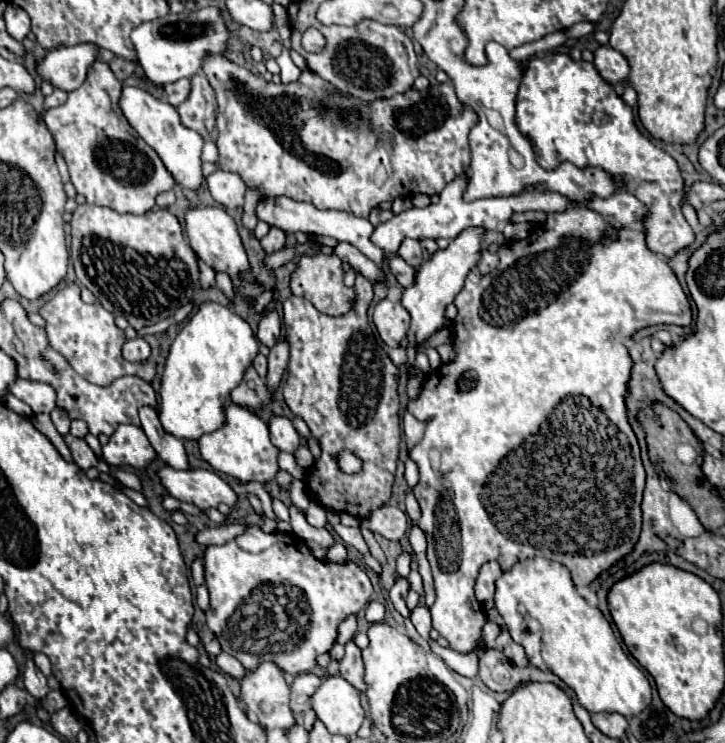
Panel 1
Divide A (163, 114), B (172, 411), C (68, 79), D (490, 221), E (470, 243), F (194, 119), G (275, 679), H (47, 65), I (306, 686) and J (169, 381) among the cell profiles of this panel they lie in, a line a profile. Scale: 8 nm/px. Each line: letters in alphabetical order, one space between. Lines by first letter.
A
B J
C H
D
E
F
G
I

